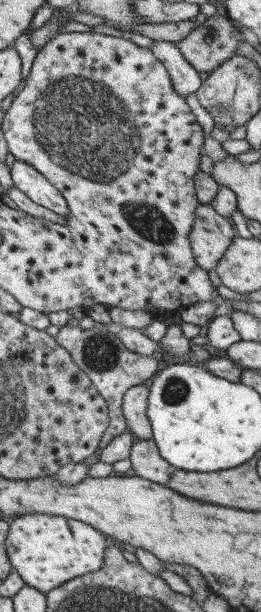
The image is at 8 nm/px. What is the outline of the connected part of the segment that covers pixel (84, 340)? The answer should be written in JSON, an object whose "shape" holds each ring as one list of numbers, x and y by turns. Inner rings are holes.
{"shape":[[64,325,59,327,58,333,54,335,54,340,58,342,70,355,76,367,86,373,88,379,93,382,94,387,107,405,109,424,102,432,98,440,98,448,103,448,113,437,126,431,126,421,122,415,122,396,124,392,134,385,141,384,142,381,149,380,158,369,158,357,156,354,146,356,128,350,122,340,120,340,115,329,92,327,92,329,80,329]]}

